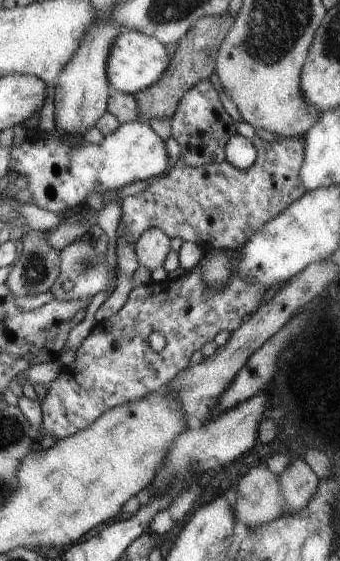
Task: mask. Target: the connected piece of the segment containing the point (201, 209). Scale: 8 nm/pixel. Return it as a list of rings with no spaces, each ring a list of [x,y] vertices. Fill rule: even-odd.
[[[283,136],[280,141],[273,142],[265,142],[257,137],[252,142],[256,147],[256,158],[251,167],[235,168],[227,160],[191,167],[179,158],[175,167],[166,175],[147,178],[144,191],[121,199],[118,239],[122,236],[130,244],[134,244],[148,229],[159,228],[171,238],[181,237],[184,242],[193,242],[198,246],[209,245],[214,250],[237,251],[242,248],[264,223],[272,220],[306,192],[299,178],[304,164],[304,136]]]

